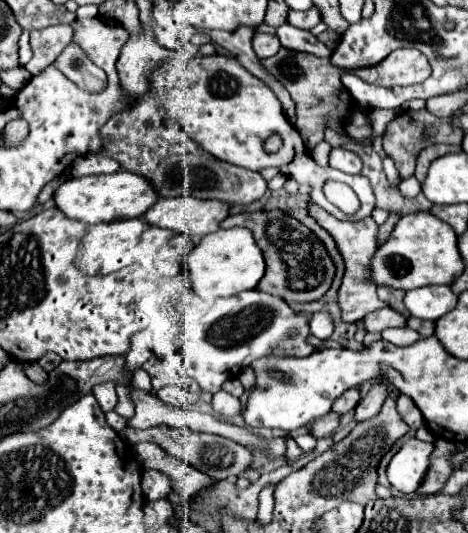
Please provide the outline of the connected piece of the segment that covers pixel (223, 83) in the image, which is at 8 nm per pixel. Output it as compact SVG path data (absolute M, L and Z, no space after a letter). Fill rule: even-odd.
M212 56L212 68L210 68L210 86L204 86L202 94L196 94L196 100L168 100L164 104L164 114L168 118L174 118L184 126L190 138L194 138L204 150L212 152L216 158L248 168L248 170L264 170L264 168L278 168L286 176L294 176L298 184L312 184L312 202L322 206L326 212L330 212L338 220L362 220L372 214L376 202L374 192L370 188L370 182L364 176L348 176L344 172L332 172L322 170L310 156L308 150L304 150L304 144L300 142L300 136L296 134L296 128L288 122L288 118L282 112L280 100L276 94L254 74L250 74L234 56ZM272 134L278 134L282 138L282 148L278 152L266 152L264 142ZM328 180L344 182L348 184L356 196L360 198L362 206L354 216L344 214L340 208L330 204L322 192L322 186Z

